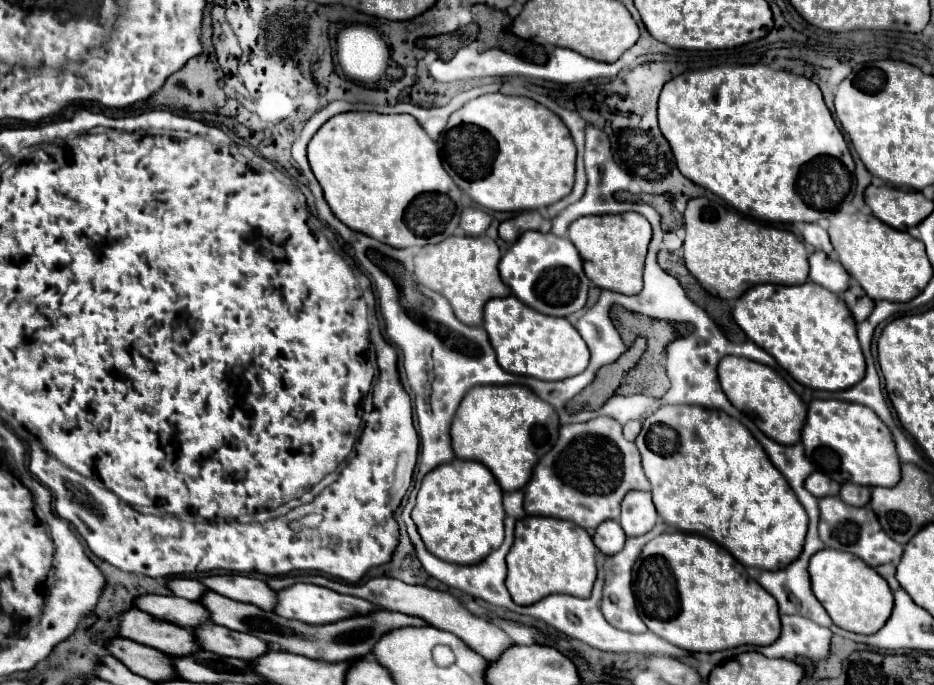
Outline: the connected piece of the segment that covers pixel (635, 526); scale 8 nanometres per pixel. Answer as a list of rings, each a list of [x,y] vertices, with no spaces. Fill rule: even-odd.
[[[634,490],[628,492],[622,500],[622,516],[620,516],[620,526],[624,528],[626,536],[638,536],[656,524],[658,512],[654,508],[650,492],[646,494],[636,494]]]

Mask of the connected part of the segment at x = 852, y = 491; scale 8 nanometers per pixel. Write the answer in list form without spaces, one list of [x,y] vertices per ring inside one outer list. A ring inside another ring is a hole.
[[[846,482],[840,490],[840,498],[850,506],[866,506],[870,502],[870,488]]]

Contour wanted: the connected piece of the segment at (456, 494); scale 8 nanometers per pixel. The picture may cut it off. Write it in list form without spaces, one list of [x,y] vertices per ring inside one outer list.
[[[462,458],[440,464],[424,476],[412,510],[412,520],[426,548],[434,556],[456,564],[478,564],[496,550],[504,540],[504,516],[502,488],[492,472],[476,460]]]

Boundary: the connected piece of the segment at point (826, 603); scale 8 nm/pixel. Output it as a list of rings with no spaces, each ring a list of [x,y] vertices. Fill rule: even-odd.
[[[824,548],[812,556],[808,572],[814,596],[826,608],[836,626],[856,634],[876,634],[892,614],[894,596],[888,582],[858,556]]]

